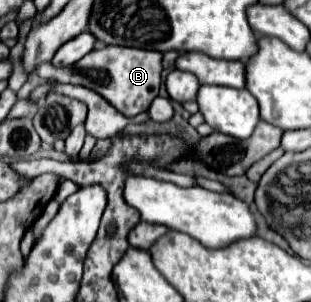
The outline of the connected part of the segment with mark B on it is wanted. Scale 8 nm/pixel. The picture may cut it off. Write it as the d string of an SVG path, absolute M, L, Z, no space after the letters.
M105 46L99 50L89 52L73 66L55 68L51 62L45 62L37 68L37 74L41 78L55 78L57 82L69 82L79 84L95 90L105 100L109 100L121 114L125 116L137 116L141 112L147 112L155 96L159 94L161 86L161 60L163 54L155 50L141 50L141 48L127 48L127 46Z

